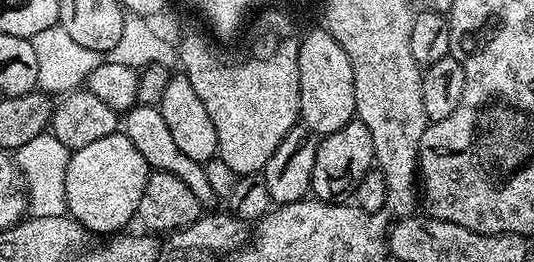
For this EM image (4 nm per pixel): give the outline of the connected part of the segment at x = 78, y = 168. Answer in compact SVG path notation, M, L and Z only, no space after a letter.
M122 131L105 139L97 139L97 143L89 143L89 147L74 150L68 159L68 170L65 173L68 214L90 232L92 229L95 233L115 235L126 230L130 226L127 224L136 220L148 172L149 167L141 151L129 143L126 133Z

